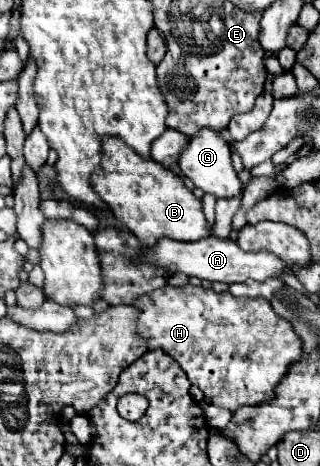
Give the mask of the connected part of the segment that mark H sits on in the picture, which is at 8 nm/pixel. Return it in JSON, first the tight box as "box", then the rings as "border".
{"box":[133,285,303,409],"border":[[[165,285],[159,291],[139,295],[133,301],[133,307],[139,309],[137,333],[147,341],[149,349],[161,347],[171,355],[187,373],[189,381],[197,385],[213,405],[225,409],[239,409],[243,405],[255,405],[263,399],[271,399],[277,383],[287,375],[289,363],[303,353],[303,341],[295,333],[293,325],[279,317],[267,299],[257,297],[233,297],[231,293],[215,293],[207,287],[183,285],[171,287]]]}

